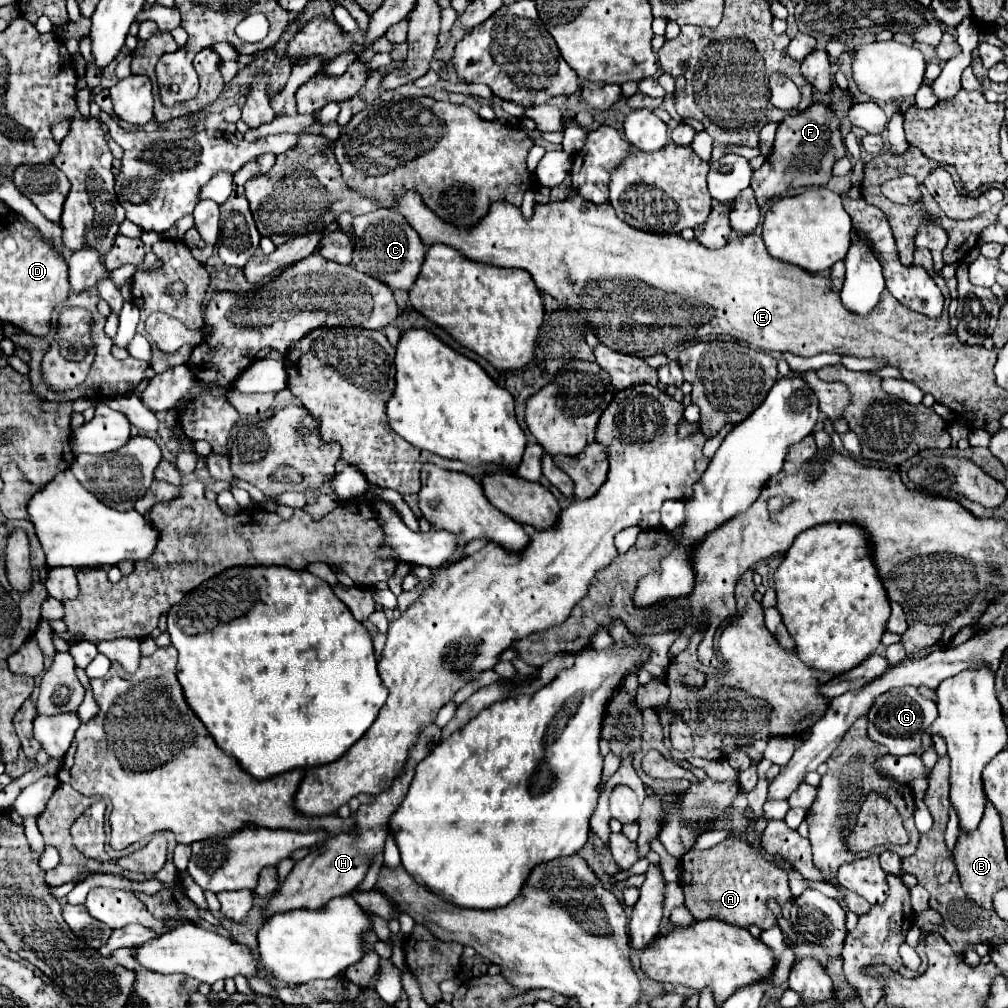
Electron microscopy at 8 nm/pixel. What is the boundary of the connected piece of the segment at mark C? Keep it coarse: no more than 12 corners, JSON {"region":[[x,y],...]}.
{"region":[[389,208],[353,218],[353,266],[409,290],[427,248]]}

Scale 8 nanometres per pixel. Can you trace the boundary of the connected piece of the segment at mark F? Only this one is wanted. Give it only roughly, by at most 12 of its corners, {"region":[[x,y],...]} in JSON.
{"region":[[823,102],[785,118],[753,172],[757,204],[825,186],[845,156]]}

